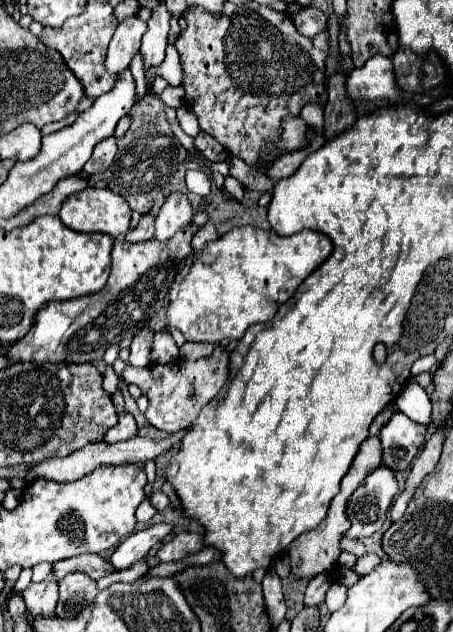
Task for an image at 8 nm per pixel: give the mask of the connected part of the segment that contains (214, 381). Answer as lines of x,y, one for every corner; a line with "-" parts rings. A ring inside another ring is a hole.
216,346
210,356
194,360
194,362
180,358
170,364
150,364
146,368
126,366
122,376
126,384
136,384
142,390
142,394
150,400
150,406
144,412
148,424
172,434
194,424
200,410
226,384
230,376
230,354
222,346

